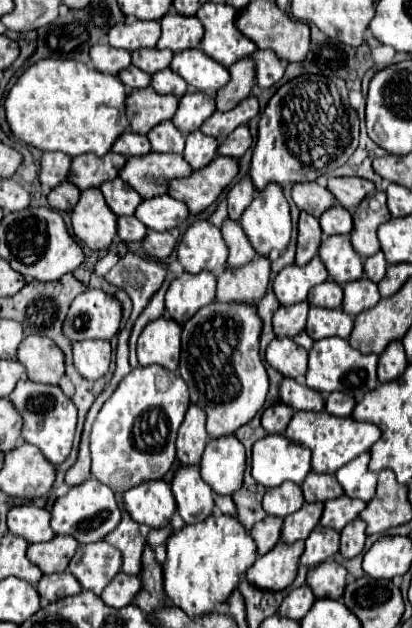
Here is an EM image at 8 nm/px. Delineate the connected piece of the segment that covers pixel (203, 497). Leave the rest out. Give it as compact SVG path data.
M179 467L171 483L173 497L177 501L177 511L185 523L205 521L209 513L213 513L213 491L201 479L199 469L195 467Z

